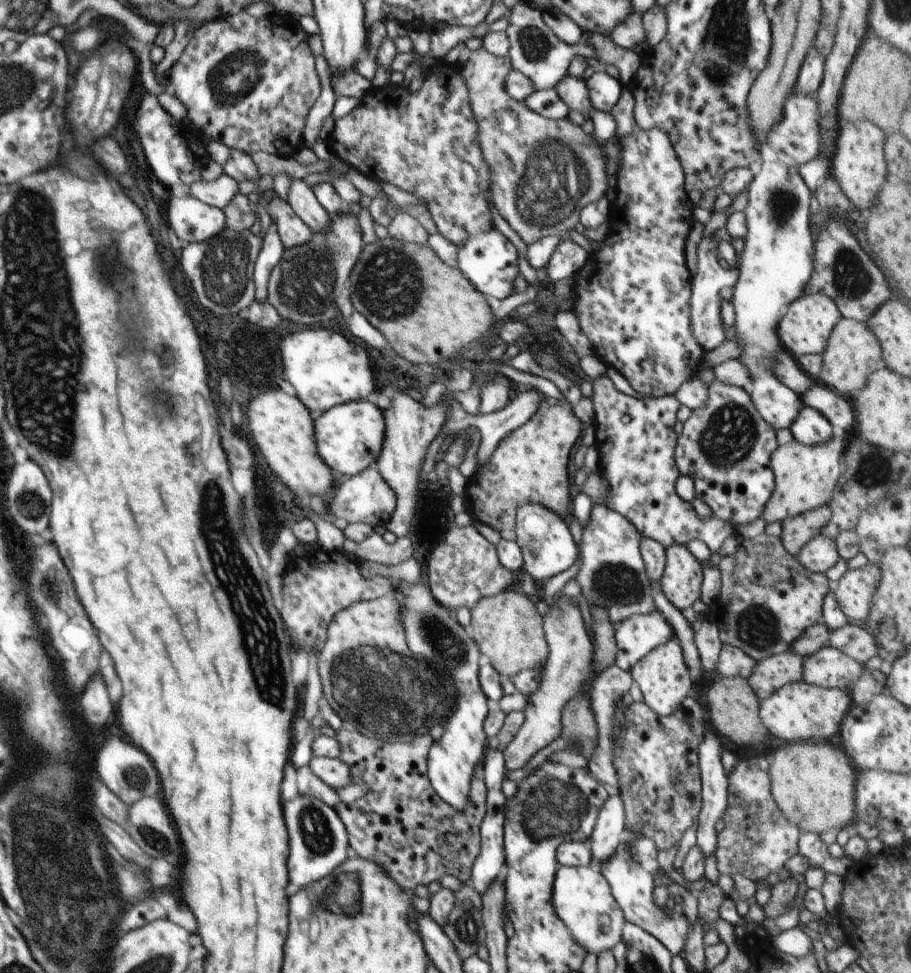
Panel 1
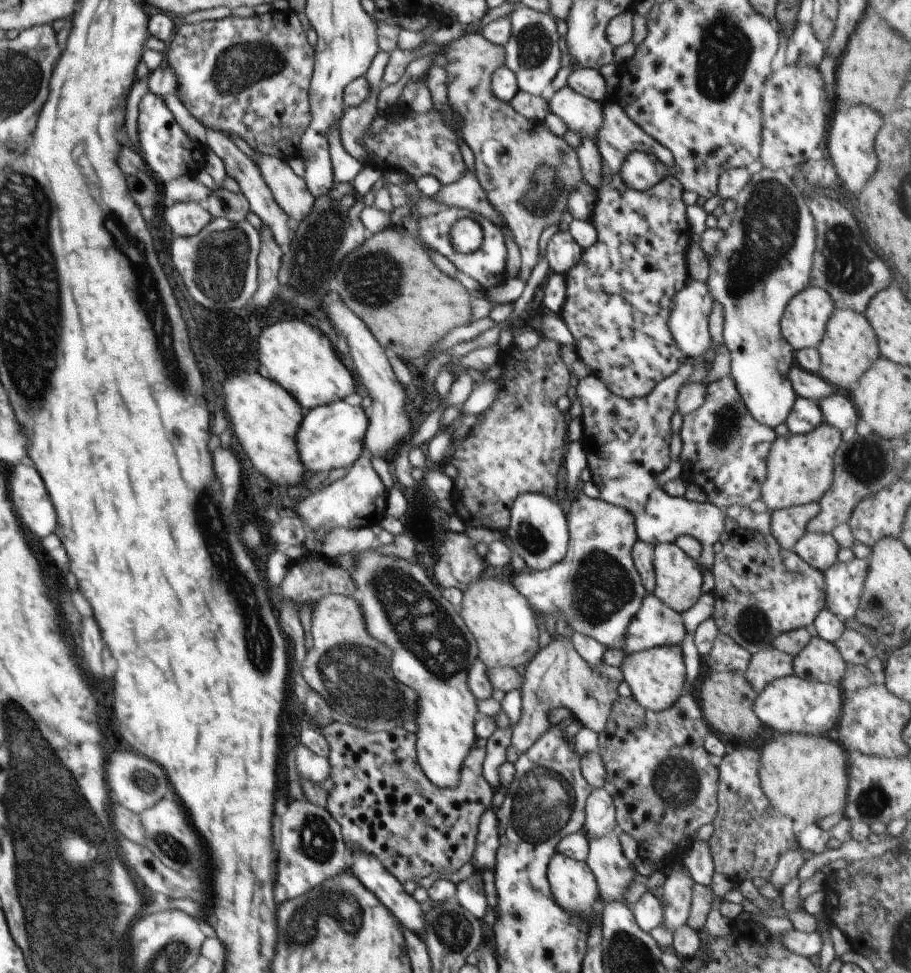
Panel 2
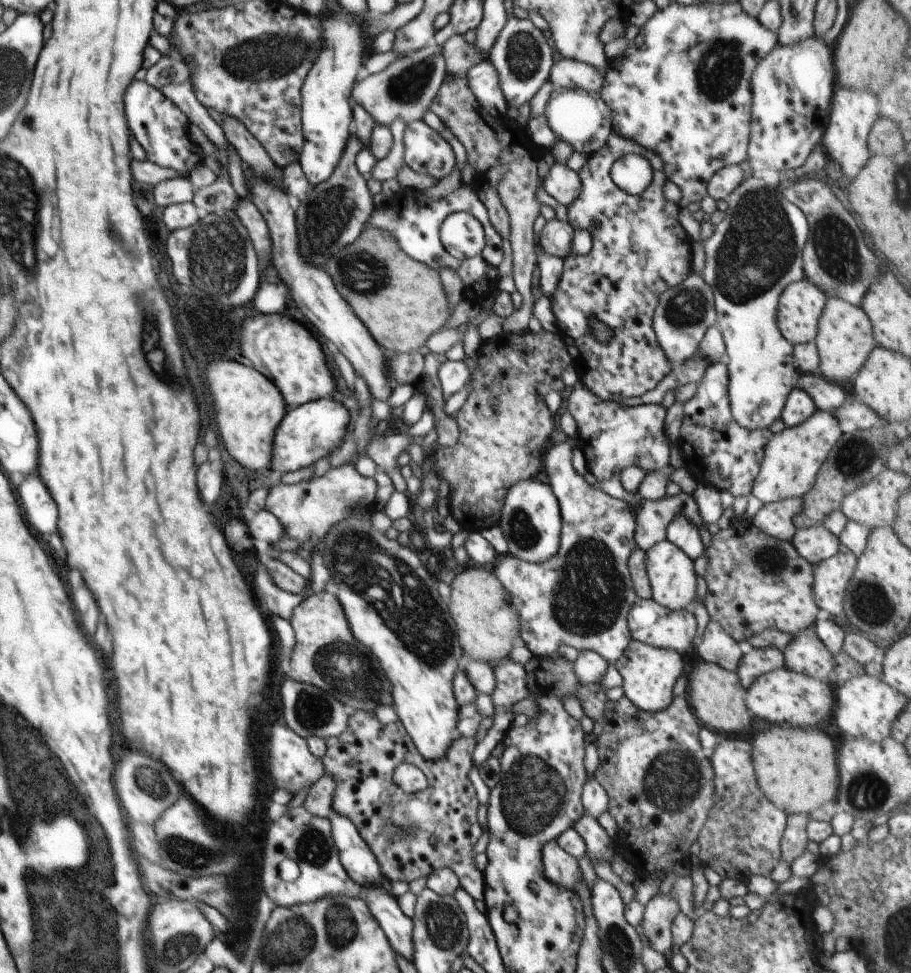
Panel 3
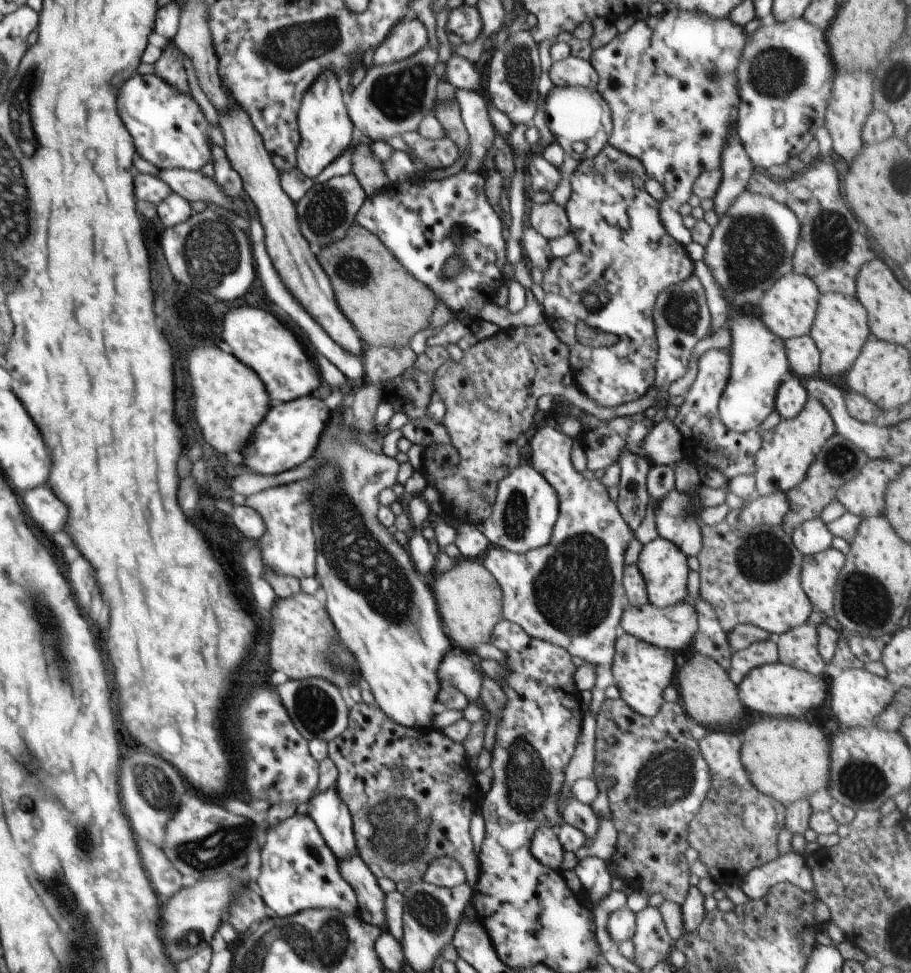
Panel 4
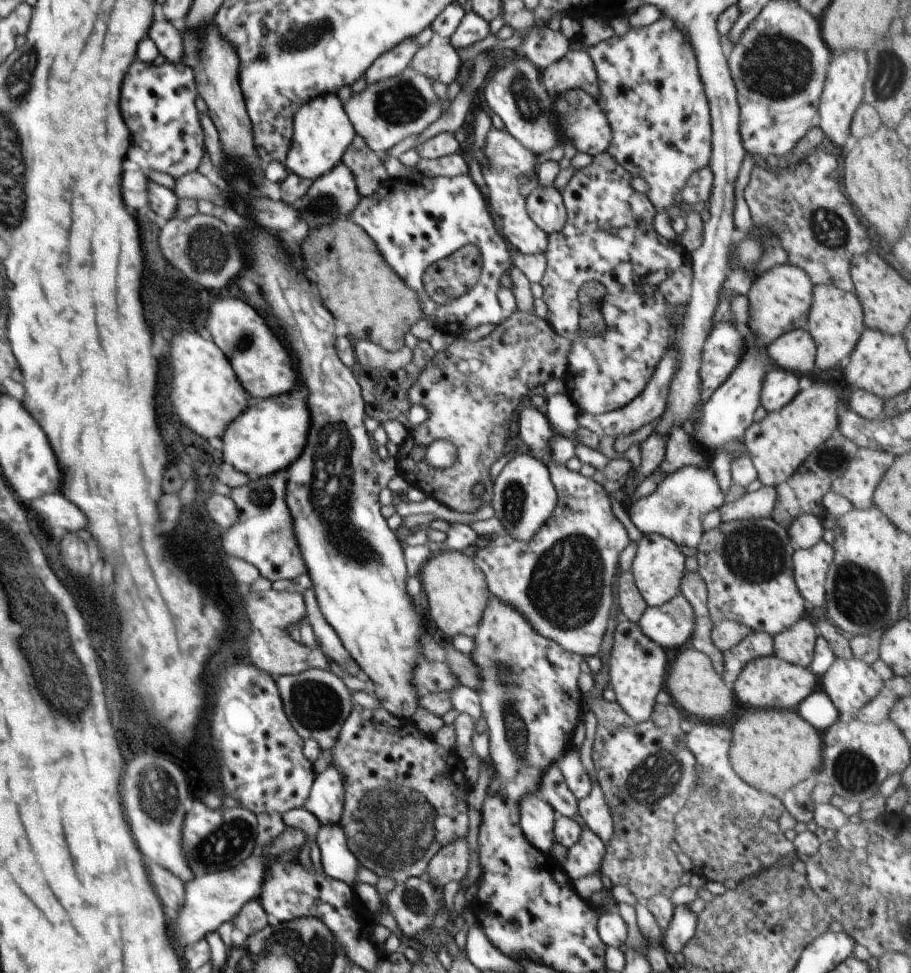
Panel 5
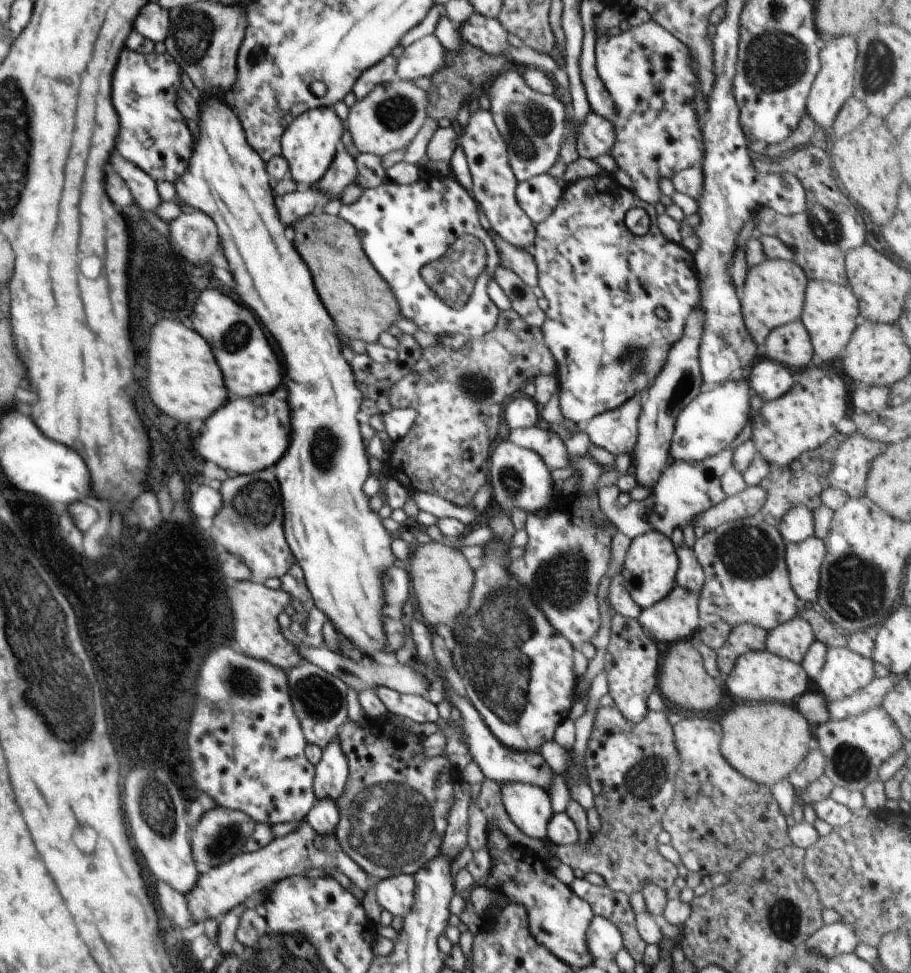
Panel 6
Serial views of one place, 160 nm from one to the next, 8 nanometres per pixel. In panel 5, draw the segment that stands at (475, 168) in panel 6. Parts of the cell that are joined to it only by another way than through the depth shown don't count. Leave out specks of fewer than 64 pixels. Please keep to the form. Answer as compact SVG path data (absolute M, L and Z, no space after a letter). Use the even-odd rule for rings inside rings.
M491 128L485 139L483 153L487 156L487 166L481 171L488 186L486 201L494 214L502 222L502 232L505 240L509 240L516 250L525 255L542 254L547 249L548 235L536 226L530 218L525 203L525 198L520 195L518 176L525 174L531 179L536 173L536 160L538 155L533 150L528 150L523 144L515 139L510 133Z

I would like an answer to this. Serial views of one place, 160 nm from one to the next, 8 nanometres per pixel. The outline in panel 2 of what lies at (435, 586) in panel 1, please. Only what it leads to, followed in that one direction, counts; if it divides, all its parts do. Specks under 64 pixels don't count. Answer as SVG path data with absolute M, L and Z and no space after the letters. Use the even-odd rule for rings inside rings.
M447 530L435 556L435 564L429 570L433 580L443 589L458 588L464 592L480 579L488 564L474 546L465 531Z

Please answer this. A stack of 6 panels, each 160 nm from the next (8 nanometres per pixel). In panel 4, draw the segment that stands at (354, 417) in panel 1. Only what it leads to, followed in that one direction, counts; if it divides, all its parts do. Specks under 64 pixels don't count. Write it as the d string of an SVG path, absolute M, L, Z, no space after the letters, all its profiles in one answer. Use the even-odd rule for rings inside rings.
M308 396L272 404L242 452L244 469L257 475L277 475L305 463L317 452L321 434L327 427L331 412L320 397Z

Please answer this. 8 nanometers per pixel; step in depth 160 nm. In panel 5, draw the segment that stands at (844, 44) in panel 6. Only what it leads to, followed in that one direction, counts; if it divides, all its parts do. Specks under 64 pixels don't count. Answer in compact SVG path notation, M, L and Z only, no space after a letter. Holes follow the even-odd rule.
M852 51L834 54L832 58L819 102L819 127L832 144L846 150L852 144L850 127L854 113L864 100L865 80L866 76L868 76L868 60L866 60L866 56L862 52Z

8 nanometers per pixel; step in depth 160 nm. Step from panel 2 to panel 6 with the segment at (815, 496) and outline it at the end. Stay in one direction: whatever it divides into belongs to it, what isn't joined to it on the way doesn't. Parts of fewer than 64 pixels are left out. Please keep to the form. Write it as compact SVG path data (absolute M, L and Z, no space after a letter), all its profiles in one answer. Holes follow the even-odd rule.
M808 366L806 372L798 374L793 387L780 398L764 402L764 406L755 413L752 420L752 442L760 456L772 467L786 468L794 462L803 452L813 451L828 442L836 433L836 424L846 416L846 384L833 370L826 367Z

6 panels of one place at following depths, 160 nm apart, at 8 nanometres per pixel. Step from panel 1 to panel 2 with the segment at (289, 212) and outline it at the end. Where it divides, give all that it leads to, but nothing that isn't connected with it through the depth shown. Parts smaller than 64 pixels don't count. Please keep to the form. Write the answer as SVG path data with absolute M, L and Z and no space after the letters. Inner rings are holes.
M206 129L206 136L206 146L210 147L222 159L227 176L234 178L234 180L238 182L241 192L244 193L248 199L251 211L261 218L263 224L272 231L274 240L285 249L291 242L290 234L292 234L292 232L288 225L290 217L275 201L272 191L268 188L263 176L260 175L258 165L246 156L226 134L220 131Z

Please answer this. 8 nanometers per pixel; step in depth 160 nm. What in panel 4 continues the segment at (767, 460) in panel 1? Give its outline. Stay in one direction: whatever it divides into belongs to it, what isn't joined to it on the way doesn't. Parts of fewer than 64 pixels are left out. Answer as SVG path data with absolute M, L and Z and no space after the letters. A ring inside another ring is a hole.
M711 349L698 359L696 380L686 392L684 402L678 407L673 423L692 446L702 446L702 464L720 471L730 482L738 475L755 473L755 458L762 448L762 432L735 433L729 431L719 417L719 400L726 388L731 367L731 354L727 349Z

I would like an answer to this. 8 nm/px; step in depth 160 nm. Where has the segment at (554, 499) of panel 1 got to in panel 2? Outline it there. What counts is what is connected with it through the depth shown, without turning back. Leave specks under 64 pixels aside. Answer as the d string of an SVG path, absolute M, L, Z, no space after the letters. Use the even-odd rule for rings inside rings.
M541 336L541 339L533 349L523 351L516 349L514 344L511 344L507 349L500 348L500 357L498 363L503 369L501 377L496 380L498 383L498 392L496 398L491 400L491 406L488 407L484 412L481 412L470 422L471 434L465 439L456 442L455 452L452 459L452 464L458 469L458 475L453 481L454 491L451 494L451 505L453 506L453 512L462 520L462 522L469 528L472 527L486 527L492 530L506 530L510 524L512 504L524 493L540 493L548 498L555 499L556 492L558 492L558 472L563 466L563 460L565 456L564 442L566 442L566 434L568 433L569 418L564 411L560 411L556 402L558 398L566 395L568 388L570 388L572 379L572 371L564 364L561 355L561 344L555 340L547 339Z

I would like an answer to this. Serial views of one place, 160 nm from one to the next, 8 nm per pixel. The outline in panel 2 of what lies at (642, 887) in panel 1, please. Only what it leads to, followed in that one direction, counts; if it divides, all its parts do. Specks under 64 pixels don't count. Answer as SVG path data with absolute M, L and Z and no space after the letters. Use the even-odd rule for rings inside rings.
M612 832L610 835L598 837L597 839L586 835L586 838L589 840L589 853L585 861L596 877L601 898L606 903L621 902L626 905L627 898L625 895L629 891L629 887L635 882L634 876L636 876L638 872L632 862L624 855L618 834Z

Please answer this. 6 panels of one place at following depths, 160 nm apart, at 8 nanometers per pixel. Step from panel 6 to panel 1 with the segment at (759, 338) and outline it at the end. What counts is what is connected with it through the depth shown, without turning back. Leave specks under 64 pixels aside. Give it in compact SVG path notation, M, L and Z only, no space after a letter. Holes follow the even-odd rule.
M806 294L798 298L789 306L787 314L777 328L782 348L796 359L804 355L822 355L827 347L829 336L841 317L837 304L825 294Z

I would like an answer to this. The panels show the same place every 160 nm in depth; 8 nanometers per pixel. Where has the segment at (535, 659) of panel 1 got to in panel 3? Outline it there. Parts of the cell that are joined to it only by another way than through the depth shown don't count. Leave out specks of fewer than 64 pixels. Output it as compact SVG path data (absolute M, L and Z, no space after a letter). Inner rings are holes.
M466 566L451 582L449 611L457 624L459 643L472 661L501 662L509 658L514 646L521 644L521 622L518 611L511 603L510 593L498 580L491 568Z

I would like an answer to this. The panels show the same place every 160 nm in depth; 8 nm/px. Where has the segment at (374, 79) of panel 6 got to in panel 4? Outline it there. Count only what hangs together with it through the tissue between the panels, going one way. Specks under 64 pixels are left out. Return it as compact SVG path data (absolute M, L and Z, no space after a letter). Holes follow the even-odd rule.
M414 15L402 19L373 54L374 65L404 60L427 45L426 27Z

